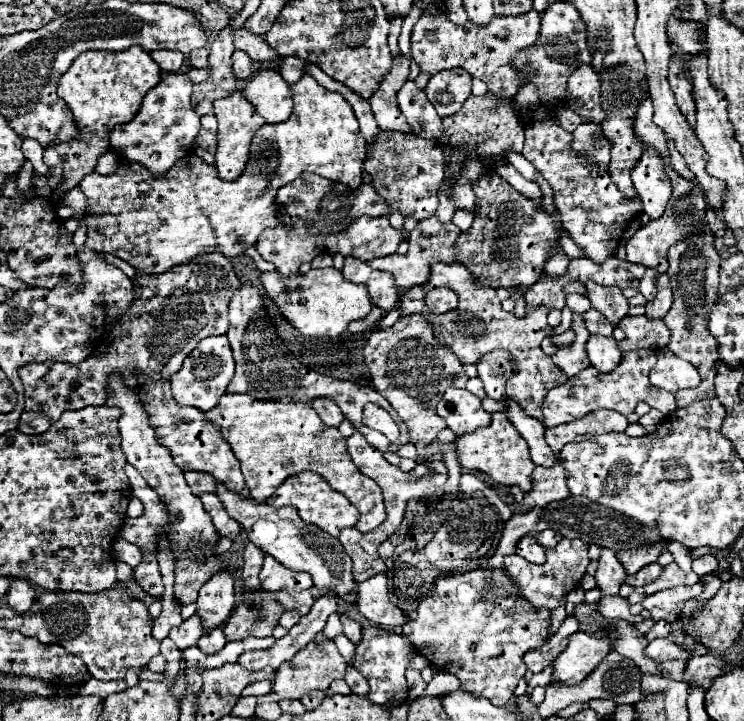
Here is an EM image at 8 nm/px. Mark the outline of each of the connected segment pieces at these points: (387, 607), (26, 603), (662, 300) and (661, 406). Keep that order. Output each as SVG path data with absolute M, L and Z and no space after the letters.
M376 574L358 584L358 598L356 598L358 612L366 616L376 626L394 628L408 620L406 612L394 606L388 598L386 588L386 574Z
M14 578L10 588L8 588L8 594L6 594L6 600L8 600L8 608L16 610L16 612L24 612L24 610L30 610L30 606L34 604L34 588L26 582L26 580L20 580L20 578Z
M658 274L658 294L652 302L646 304L646 318L650 320L660 320L668 314L670 304L672 304L672 290L670 290L670 280L668 274Z
M634 350L634 352L626 352L622 356L620 366L610 372L610 374L600 374L594 368L586 368L580 374L576 374L574 378L570 378L566 384L552 388L544 400L542 406L542 422L544 426L556 426L556 424L564 424L564 422L572 422L574 418L580 418L592 410L598 408L608 408L608 410L616 410L624 416L632 414L638 402L648 402L652 408L664 412L666 416L672 414L676 410L676 400L670 392L660 390L656 386L650 384L648 380L648 372L652 370L656 362L656 356L652 350Z

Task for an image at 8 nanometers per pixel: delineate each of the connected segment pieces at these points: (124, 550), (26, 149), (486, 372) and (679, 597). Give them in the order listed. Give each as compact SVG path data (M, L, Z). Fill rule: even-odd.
M118 538L118 540L114 542L114 548L112 548L112 550L114 550L114 558L116 558L116 560L126 562L126 564L130 564L132 568L138 566L138 562L140 562L140 558L142 558L140 548L134 546L134 544L130 544L130 542L126 542L124 538Z
M24 138L22 152L34 164L36 174L48 174L48 168L42 162L42 146L40 146L40 142L32 142L32 138Z
M494 350L488 352L478 362L478 378L484 382L484 390L490 398L496 398L498 402L504 402L504 386L510 374L516 370L512 356L506 350Z
M670 588L670 590L660 590L656 594L650 594L644 598L642 606L652 614L652 620L666 620L666 622L674 622L680 618L682 612L682 604L686 598L690 598L694 594L688 594L686 588Z

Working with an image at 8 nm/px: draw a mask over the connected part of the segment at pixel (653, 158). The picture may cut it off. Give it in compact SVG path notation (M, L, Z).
M644 150L640 162L632 168L632 182L650 218L660 218L670 198L672 186L664 172L664 164L654 150Z

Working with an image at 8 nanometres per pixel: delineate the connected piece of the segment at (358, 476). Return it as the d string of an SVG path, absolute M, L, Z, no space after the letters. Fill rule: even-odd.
M224 394L220 402L206 412L206 418L222 428L222 436L228 440L234 456L240 460L246 486L250 488L254 500L264 502L288 476L310 470L324 476L334 490L342 492L360 510L360 522L356 524L360 532L370 532L384 522L386 512L380 486L354 466L346 450L346 438L340 434L338 428L324 426L324 422L320 422L320 416L316 414L316 410L312 410L308 402L272 402L272 400L256 400L246 394Z

